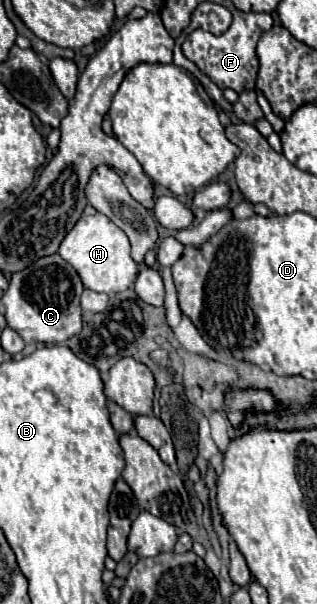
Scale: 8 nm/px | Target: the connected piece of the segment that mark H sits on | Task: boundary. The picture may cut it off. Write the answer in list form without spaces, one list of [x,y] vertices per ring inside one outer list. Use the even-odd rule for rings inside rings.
[[[105,214],[81,216],[73,230],[69,230],[65,240],[61,242],[59,254],[77,270],[85,288],[95,292],[121,292],[127,290],[137,278],[137,264],[131,258],[127,234]]]

